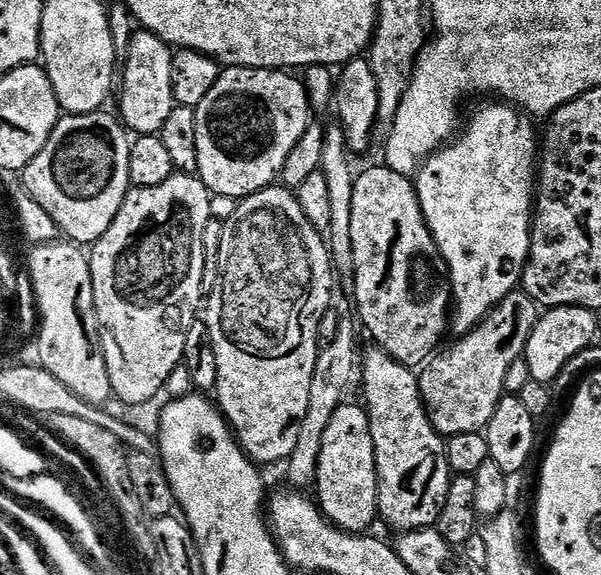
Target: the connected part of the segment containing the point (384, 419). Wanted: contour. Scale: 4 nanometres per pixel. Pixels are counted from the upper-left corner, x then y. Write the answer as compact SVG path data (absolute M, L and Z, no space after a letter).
M371 347L364 357L362 354L361 377L362 373L362 400L365 402L367 418L371 424L375 462L379 472L379 517L387 520L395 531L432 528L452 496L450 493L453 474L447 462L444 438L427 418L427 408L423 405L418 376L408 366L397 363L384 349L378 347Z

